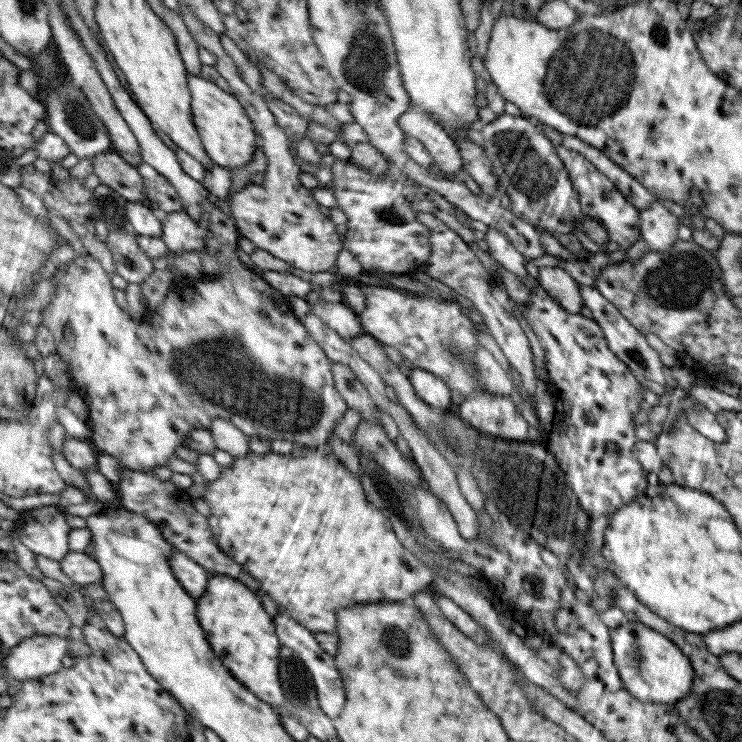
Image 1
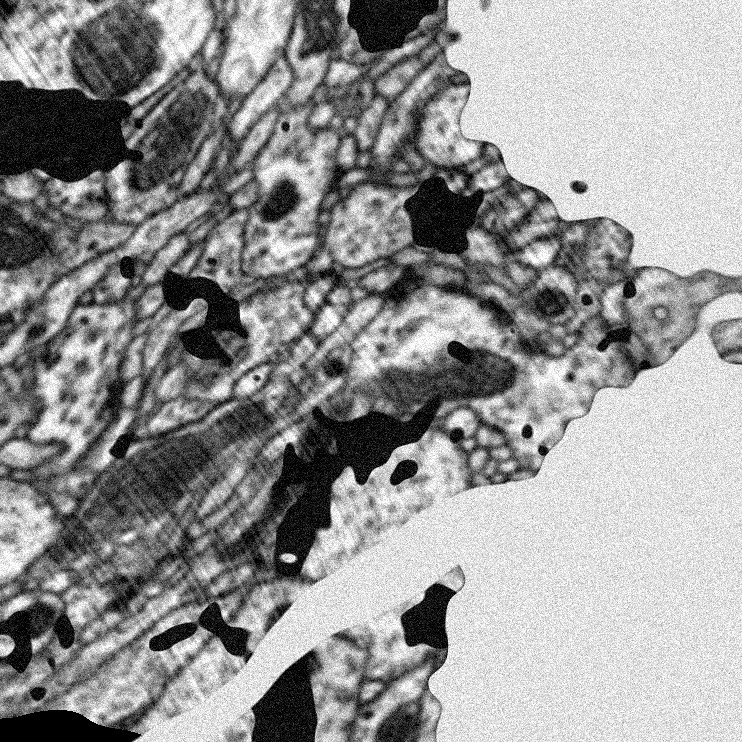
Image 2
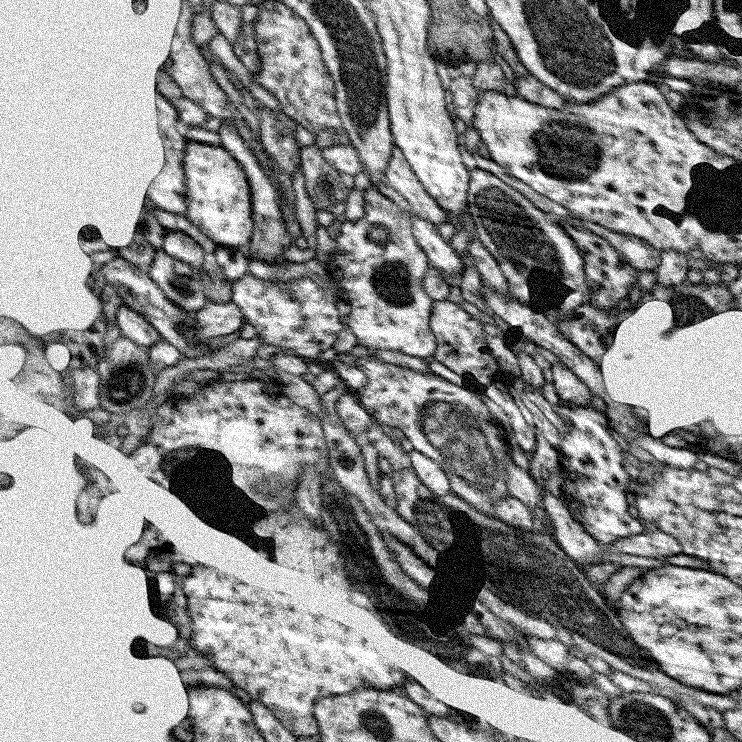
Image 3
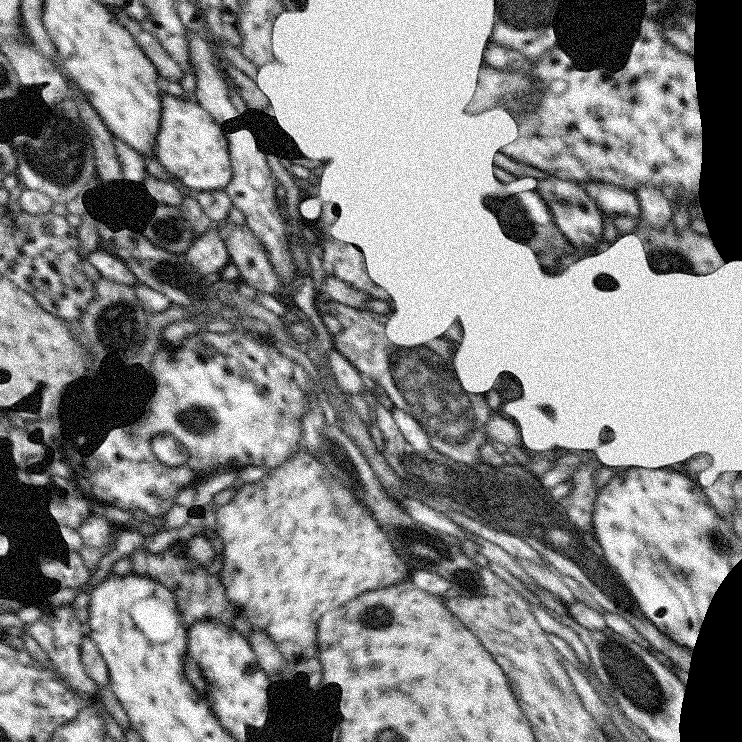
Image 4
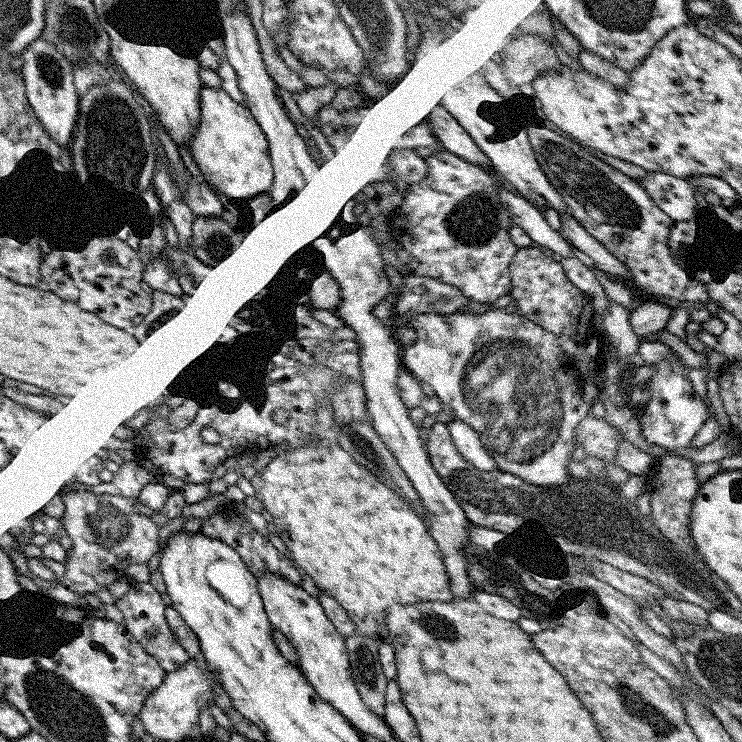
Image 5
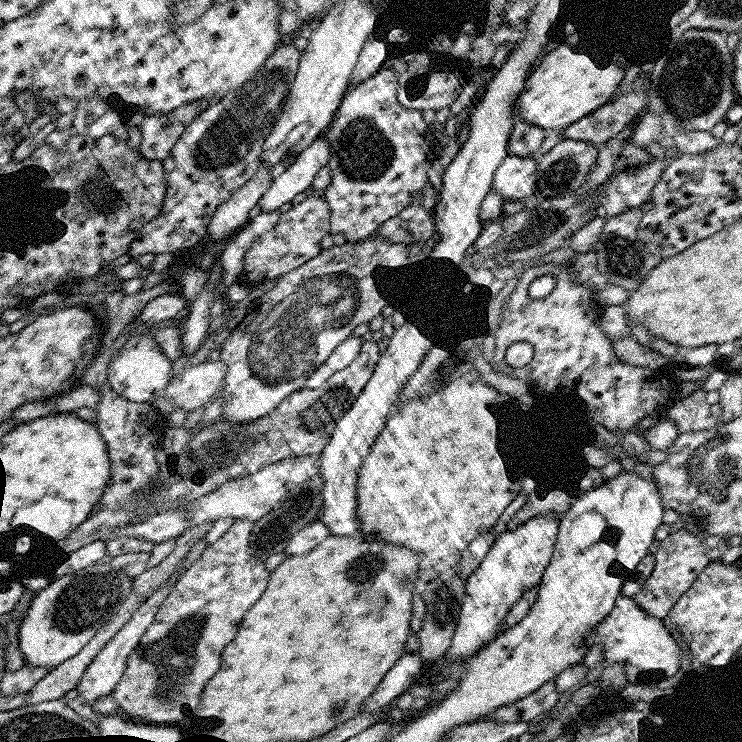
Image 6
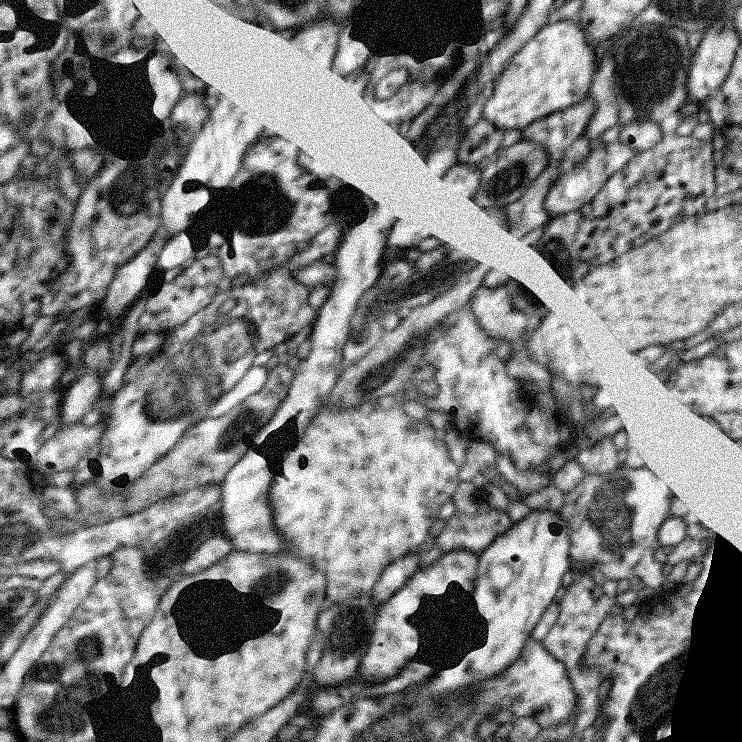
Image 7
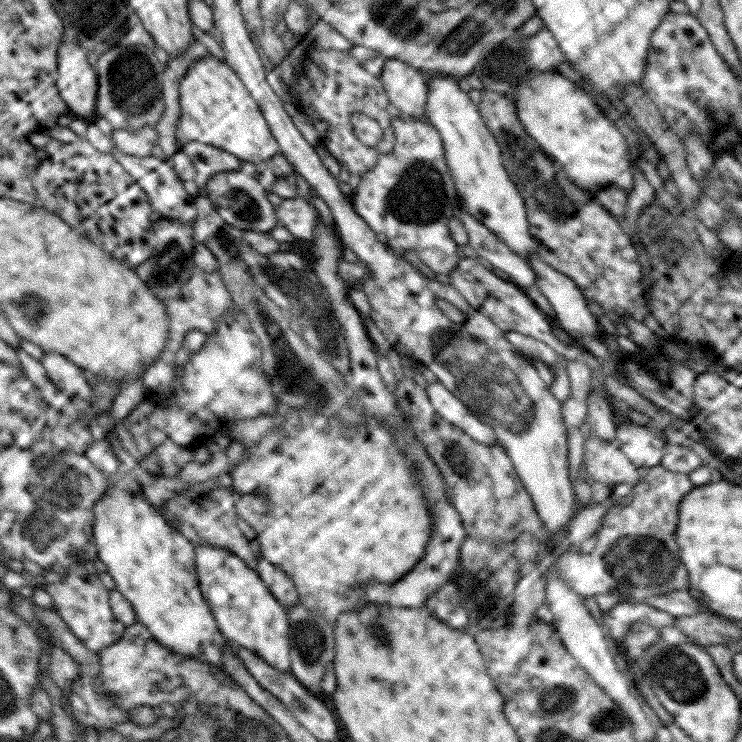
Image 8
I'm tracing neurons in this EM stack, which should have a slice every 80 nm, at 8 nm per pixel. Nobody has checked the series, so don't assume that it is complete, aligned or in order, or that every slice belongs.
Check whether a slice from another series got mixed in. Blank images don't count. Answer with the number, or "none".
none

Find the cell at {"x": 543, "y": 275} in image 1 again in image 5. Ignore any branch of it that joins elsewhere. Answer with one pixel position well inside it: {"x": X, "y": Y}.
{"x": 649, "y": 318}

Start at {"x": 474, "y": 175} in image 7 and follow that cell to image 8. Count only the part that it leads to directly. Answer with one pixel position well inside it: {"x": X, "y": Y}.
{"x": 300, "y": 217}

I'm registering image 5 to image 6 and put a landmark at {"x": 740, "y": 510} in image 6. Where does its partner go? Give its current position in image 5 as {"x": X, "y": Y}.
{"x": 84, "y": 568}

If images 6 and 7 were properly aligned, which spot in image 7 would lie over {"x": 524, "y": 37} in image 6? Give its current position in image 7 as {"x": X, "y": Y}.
{"x": 492, "y": 39}

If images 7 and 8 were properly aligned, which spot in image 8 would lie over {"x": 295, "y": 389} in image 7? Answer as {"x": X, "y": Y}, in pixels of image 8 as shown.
{"x": 407, "y": 417}

